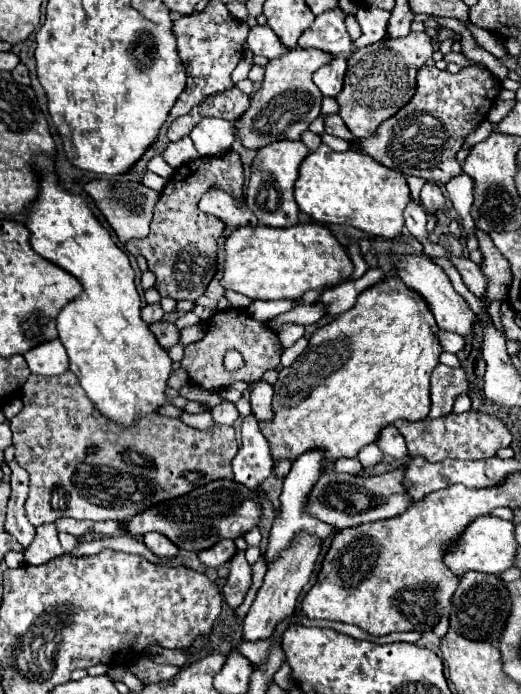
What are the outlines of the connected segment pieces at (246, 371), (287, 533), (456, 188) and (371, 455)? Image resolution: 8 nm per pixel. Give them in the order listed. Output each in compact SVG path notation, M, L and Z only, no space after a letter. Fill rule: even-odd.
M228 310L228 312L222 312L216 318L212 318L206 336L200 342L186 346L184 358L180 362L180 366L188 372L190 380L210 392L222 390L236 380L242 380L242 382L260 380L266 370L274 370L278 364L280 364L280 346L278 346L276 332L270 330L266 324L256 322L246 310L240 310L240 312ZM230 348L238 350L244 358L244 366L234 372L226 370L222 364L222 358L224 358L226 350L230 350Z
M310 450L306 454L302 454L294 464L292 464L292 470L290 474L284 478L284 494L280 496L280 514L278 518L274 520L274 526L272 526L272 532L270 532L270 542L268 542L268 550L266 550L266 560L274 560L278 558L278 554L288 548L296 536L296 532L308 532L316 538L326 538L328 534L336 532L332 526L312 518L310 514L306 514L306 500L308 500L308 494L312 490L312 486L316 484L316 480L324 474L322 470L322 450Z
M460 174L456 178L452 178L450 184L446 184L446 192L452 200L452 206L454 210L458 212L460 220L462 220L462 228L464 228L464 234L466 234L466 248L468 250L476 250L478 248L478 240L474 238L474 220L470 216L470 206L472 206L472 200L474 200L474 194L472 194L472 178L466 176L466 174Z
M372 443L360 450L358 460L360 460L360 464L362 464L364 468L374 468L376 464L382 462L382 456L384 456L384 454L380 452L380 448L378 448L376 443Z

